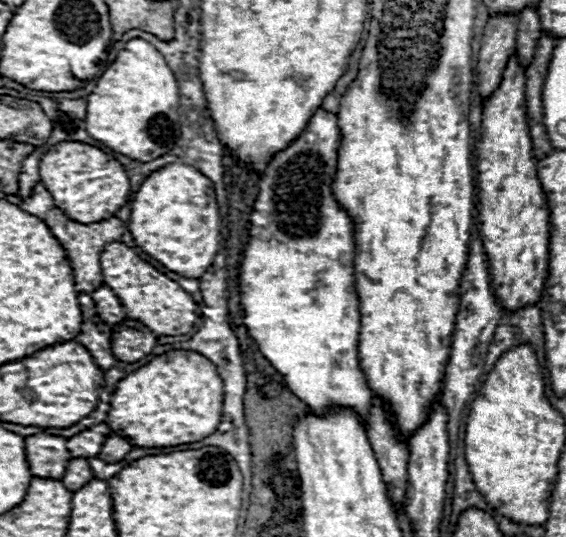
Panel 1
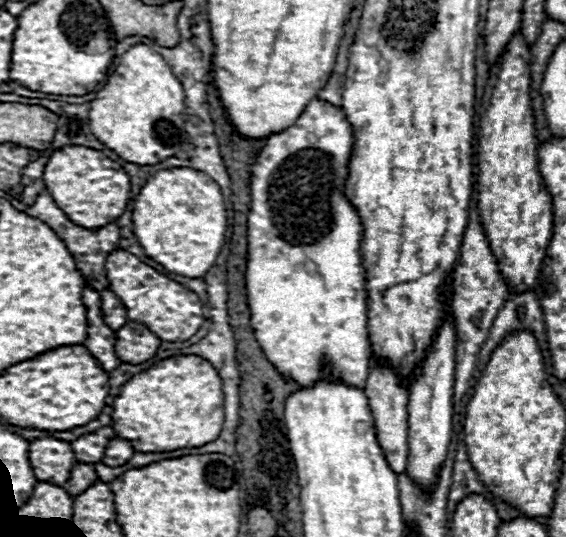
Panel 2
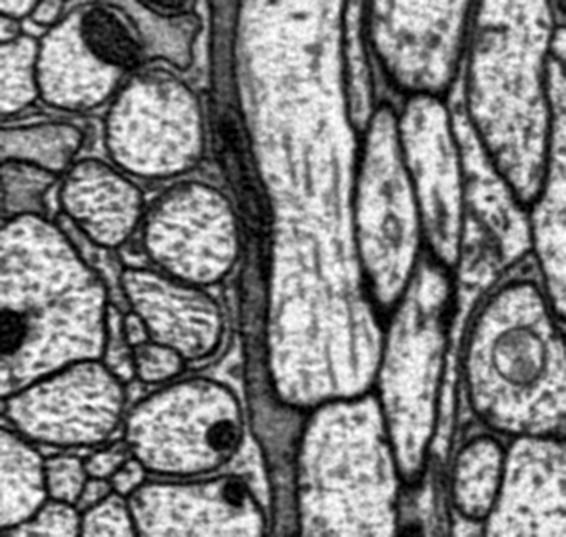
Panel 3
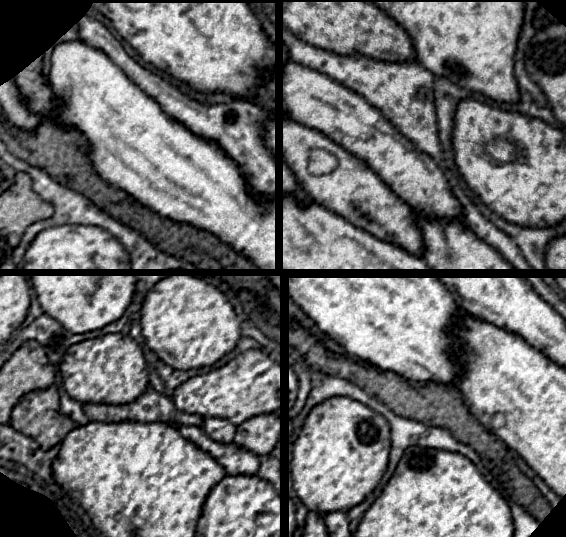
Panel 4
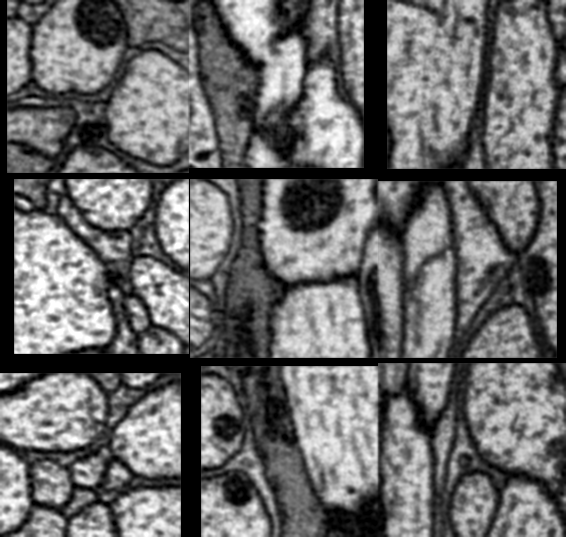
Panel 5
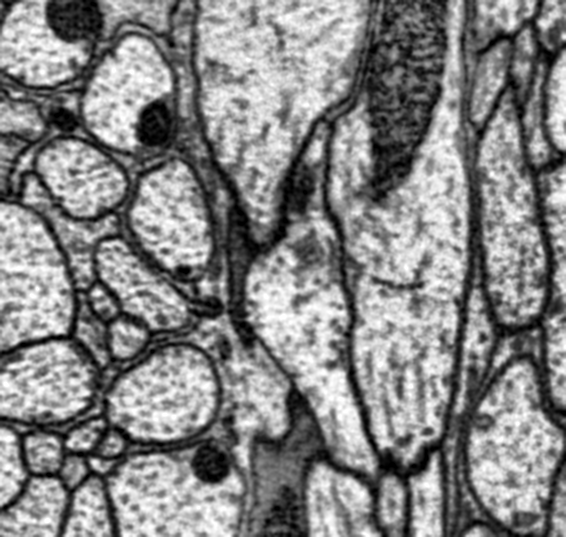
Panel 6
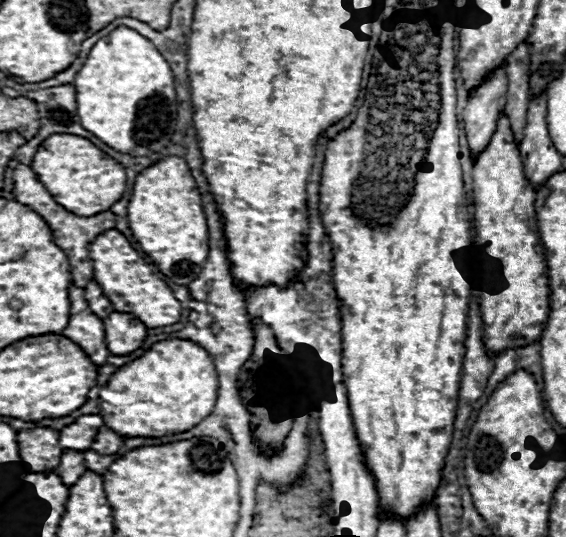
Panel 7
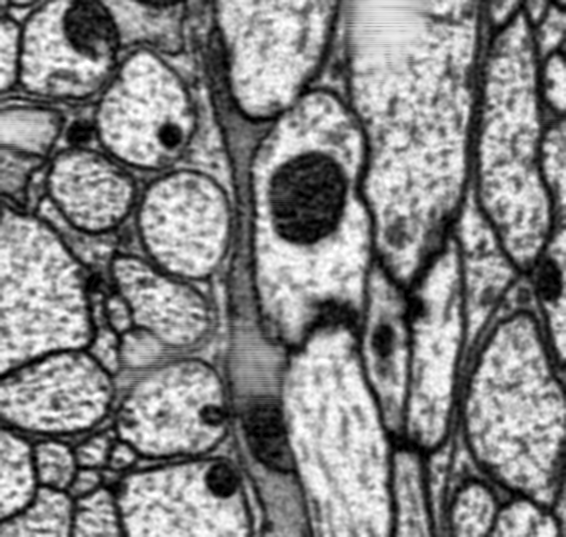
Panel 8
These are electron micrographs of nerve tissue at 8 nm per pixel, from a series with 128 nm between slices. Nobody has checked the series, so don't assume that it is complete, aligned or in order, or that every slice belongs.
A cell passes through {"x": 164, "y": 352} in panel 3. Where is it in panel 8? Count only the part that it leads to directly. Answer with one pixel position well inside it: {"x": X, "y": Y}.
{"x": 139, "y": 349}

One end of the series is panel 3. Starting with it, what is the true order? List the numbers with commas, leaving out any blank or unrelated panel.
3, 4, 5, 8, 2, 1, 6, 7

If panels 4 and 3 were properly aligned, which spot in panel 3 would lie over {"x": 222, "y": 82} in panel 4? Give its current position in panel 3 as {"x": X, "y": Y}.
{"x": 392, "y": 105}

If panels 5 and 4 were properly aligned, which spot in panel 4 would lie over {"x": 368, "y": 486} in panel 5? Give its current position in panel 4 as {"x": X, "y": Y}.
{"x": 496, "y": 359}

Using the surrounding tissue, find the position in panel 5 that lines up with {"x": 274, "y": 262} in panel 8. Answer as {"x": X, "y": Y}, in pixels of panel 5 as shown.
{"x": 275, "y": 262}

